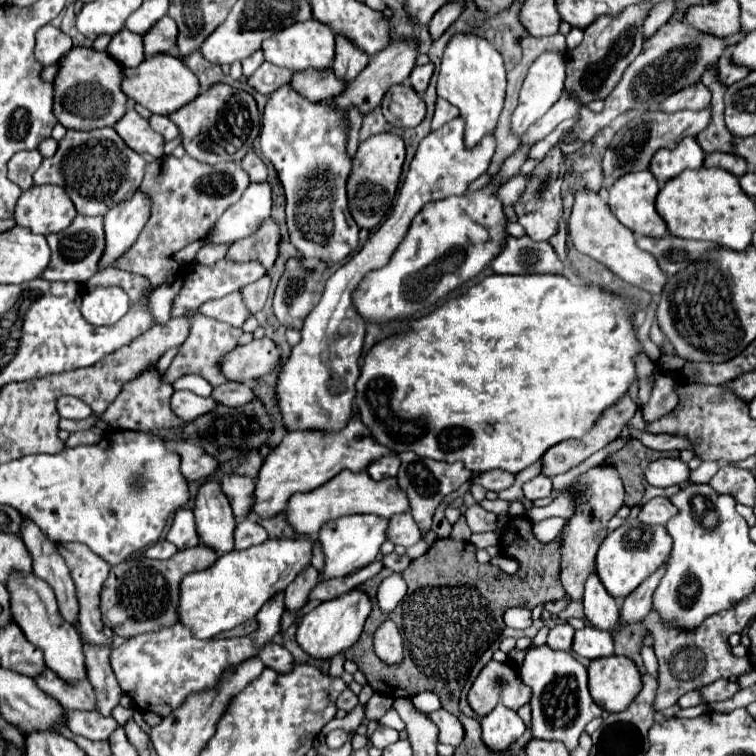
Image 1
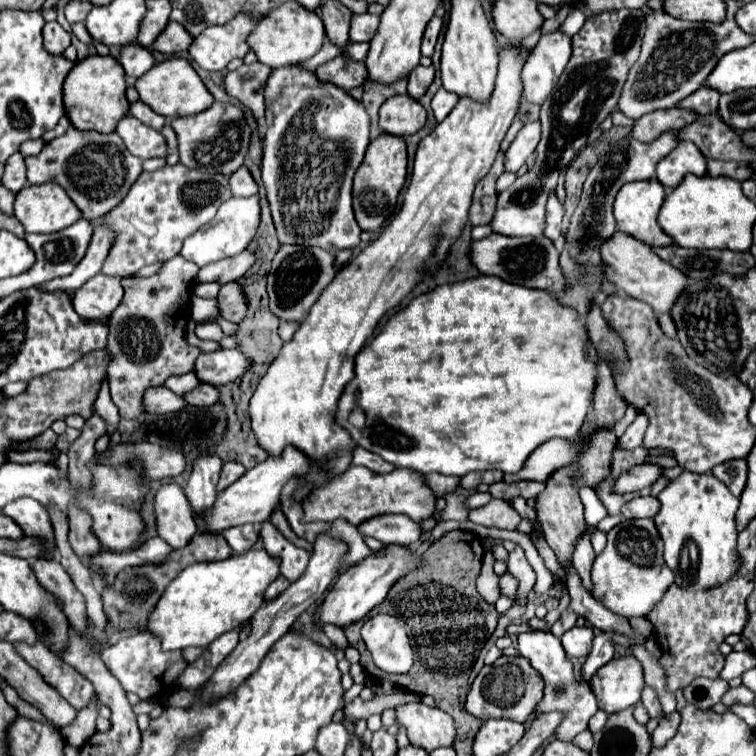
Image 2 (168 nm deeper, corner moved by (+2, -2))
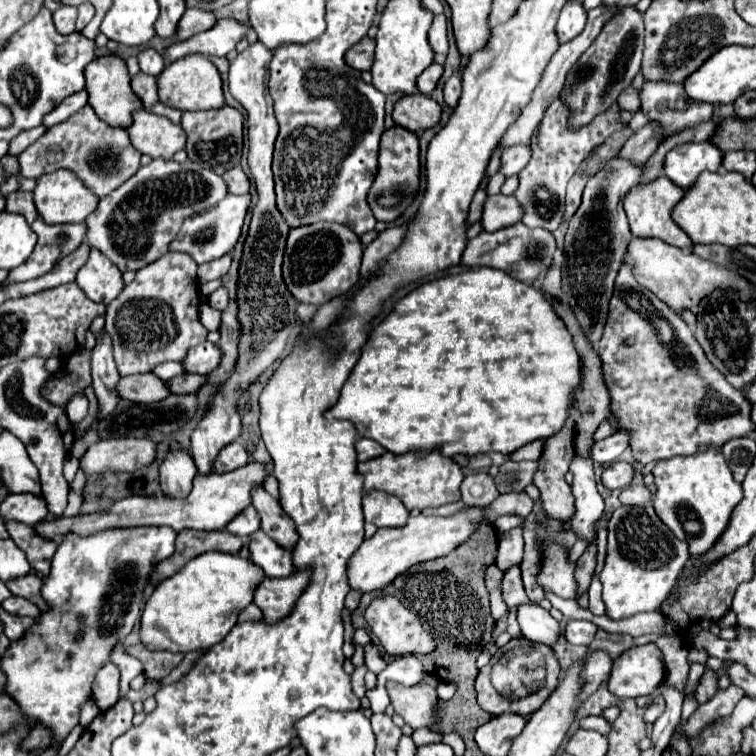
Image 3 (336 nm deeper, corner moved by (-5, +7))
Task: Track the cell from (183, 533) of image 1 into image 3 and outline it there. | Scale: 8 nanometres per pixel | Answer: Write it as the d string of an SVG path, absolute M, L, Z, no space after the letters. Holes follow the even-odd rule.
M172 450L160 466L160 490L168 498L186 498L196 476L194 460L188 452Z

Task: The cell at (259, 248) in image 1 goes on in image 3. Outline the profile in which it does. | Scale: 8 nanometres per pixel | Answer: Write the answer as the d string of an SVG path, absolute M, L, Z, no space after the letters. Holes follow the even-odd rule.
M230 254L222 256L222 258L218 258L218 260L200 264L200 266L198 266L198 280L200 280L200 282L210 282L210 280L222 278L222 276L230 270L230 264L232 264L232 256L230 256Z

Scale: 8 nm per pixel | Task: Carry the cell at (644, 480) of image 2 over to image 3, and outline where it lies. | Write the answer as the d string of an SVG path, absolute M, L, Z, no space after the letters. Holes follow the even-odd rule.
M614 462L610 464L604 474L602 474L602 484L610 490L614 488L626 488L632 480L634 480L634 466L628 464L628 462Z

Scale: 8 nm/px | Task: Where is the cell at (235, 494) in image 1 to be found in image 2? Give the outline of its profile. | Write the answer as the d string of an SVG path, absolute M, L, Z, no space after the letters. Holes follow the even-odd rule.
M225 461L223 467L221 467L221 477L219 477L219 483L217 483L217 491L223 491L227 485L235 483L243 473L245 473L245 467L241 463Z

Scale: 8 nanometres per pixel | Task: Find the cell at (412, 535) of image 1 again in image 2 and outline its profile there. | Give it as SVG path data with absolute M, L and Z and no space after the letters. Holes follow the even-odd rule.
M377 515L359 525L359 533L365 537L379 539L381 543L397 543L397 545L411 545L419 539L419 523L411 523L407 515Z

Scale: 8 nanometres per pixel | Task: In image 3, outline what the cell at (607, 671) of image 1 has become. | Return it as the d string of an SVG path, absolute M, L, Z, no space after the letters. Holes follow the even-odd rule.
M656 644L634 646L614 660L608 690L618 698L650 696L664 676L666 670Z

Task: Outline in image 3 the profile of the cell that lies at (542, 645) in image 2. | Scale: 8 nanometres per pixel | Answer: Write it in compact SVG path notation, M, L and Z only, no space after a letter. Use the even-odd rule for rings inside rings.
M522 604L518 606L518 624L522 636L532 642L542 642L550 648L556 646L562 628L540 604Z

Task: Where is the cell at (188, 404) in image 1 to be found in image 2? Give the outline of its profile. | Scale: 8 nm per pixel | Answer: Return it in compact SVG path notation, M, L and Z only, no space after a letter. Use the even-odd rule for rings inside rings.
M163 385L161 387L149 387L143 395L143 409L145 409L145 413L153 413L153 415L175 413L185 405L187 403L183 403L183 397L175 395L173 391L169 391Z

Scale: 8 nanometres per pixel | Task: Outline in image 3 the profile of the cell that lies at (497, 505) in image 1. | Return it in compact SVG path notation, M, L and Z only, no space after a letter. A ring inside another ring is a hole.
M486 472L470 474L462 480L460 486L462 502L468 506L488 506L492 500L498 498L498 490L494 486L494 478Z

